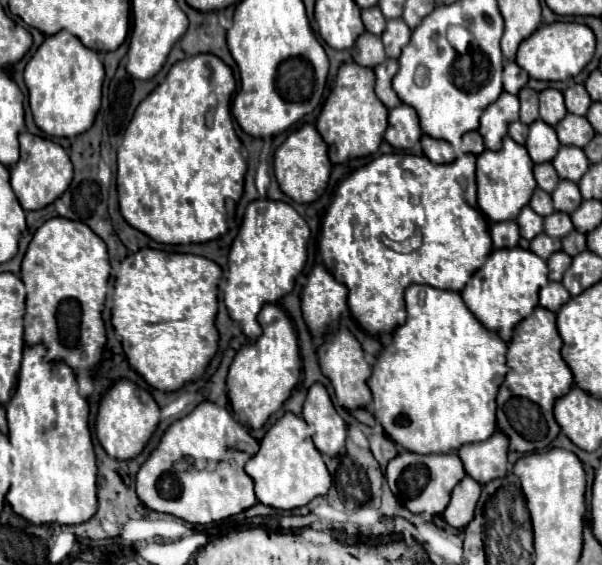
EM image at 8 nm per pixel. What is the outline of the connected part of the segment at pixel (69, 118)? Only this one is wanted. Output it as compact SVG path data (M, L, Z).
M59 31L47 37L25 67L25 85L35 125L51 137L75 137L85 133L101 107L105 71L99 55L87 49L75 35Z

